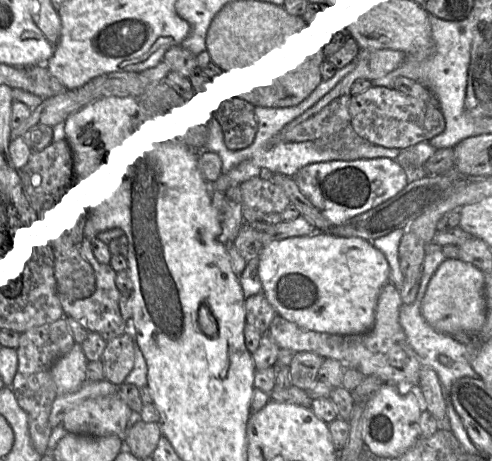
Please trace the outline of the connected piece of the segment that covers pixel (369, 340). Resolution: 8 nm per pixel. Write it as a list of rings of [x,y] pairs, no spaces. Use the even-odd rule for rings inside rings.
[[[388,283],[379,294],[375,321],[367,332],[352,335],[322,333],[301,327],[280,315],[274,318],[268,332],[280,348],[293,349],[297,352],[313,352],[324,358],[335,359],[345,369],[353,368],[365,376],[377,376],[386,384],[394,384],[397,387],[416,387],[419,386],[422,363],[400,324],[401,307],[399,290]]]

